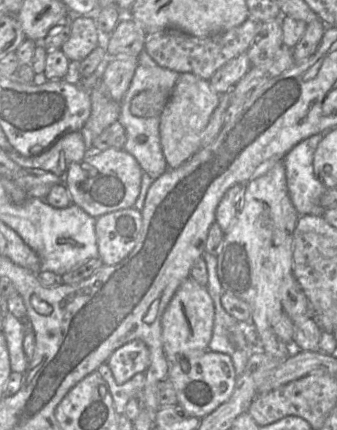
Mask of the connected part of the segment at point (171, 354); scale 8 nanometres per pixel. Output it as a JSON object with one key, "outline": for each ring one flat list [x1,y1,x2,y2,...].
{"outline":[[186,278,178,287,162,318,162,343,168,360,177,360,184,355,199,355,208,349,212,338,215,308,213,300,205,286,193,278]]}

